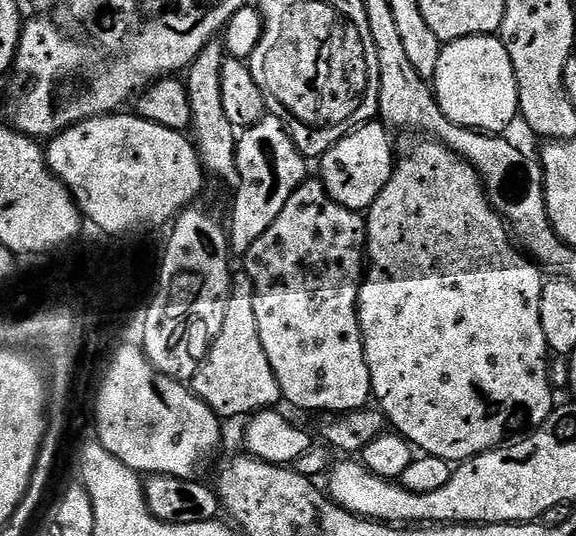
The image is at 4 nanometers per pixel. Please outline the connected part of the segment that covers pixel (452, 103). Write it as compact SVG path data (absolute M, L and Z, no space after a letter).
M474 35L443 43L433 59L433 90L441 113L462 127L503 133L519 112L517 80L505 45L495 35Z

